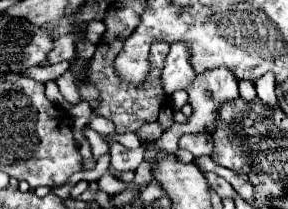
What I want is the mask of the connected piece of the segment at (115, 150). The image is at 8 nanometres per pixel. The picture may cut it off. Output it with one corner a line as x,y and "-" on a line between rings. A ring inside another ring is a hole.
111,141
109,143
111,149
111,165
117,171
135,171
139,167
139,163
143,161
143,149
125,149
123,145

